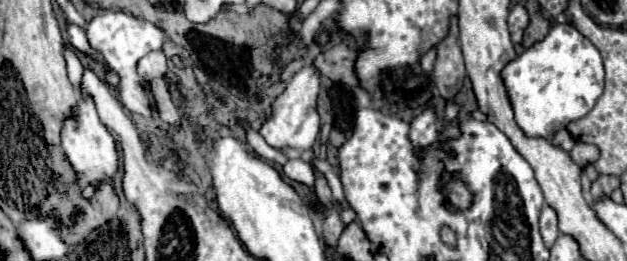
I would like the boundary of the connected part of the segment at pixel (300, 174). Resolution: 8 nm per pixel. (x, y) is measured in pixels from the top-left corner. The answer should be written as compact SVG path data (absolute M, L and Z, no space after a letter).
M289 159L285 165L283 165L283 173L293 179L293 181L299 181L299 183L305 183L305 185L313 185L315 177L313 177L313 169L303 161L303 159Z

